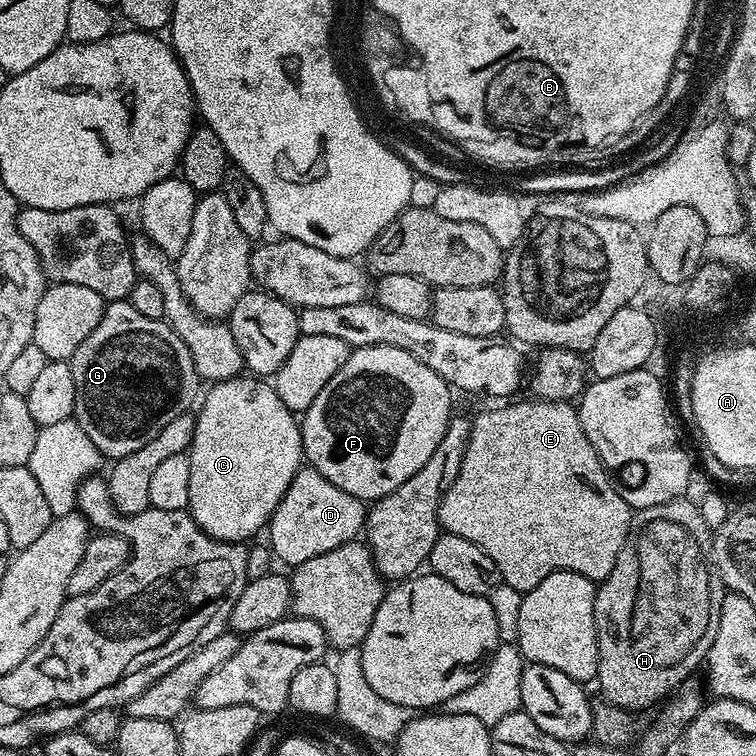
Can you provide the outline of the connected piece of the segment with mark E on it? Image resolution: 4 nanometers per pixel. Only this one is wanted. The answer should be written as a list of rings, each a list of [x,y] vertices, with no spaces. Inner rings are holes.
[[[517,399],[515,402],[505,403],[508,404],[505,408],[492,408],[489,412],[484,412],[480,417],[475,417],[472,420],[470,439],[464,451],[458,476],[454,478],[454,482],[440,499],[438,518],[441,529],[450,534],[458,534],[458,538],[466,538],[466,542],[474,542],[474,546],[486,550],[486,554],[490,554],[490,559],[494,561],[494,566],[498,566],[501,581],[514,586],[514,590],[518,590],[521,594],[534,590],[534,586],[538,586],[538,582],[542,582],[542,578],[555,572],[577,572],[594,582],[605,580],[610,574],[610,570],[614,570],[614,562],[626,542],[628,529],[632,526],[634,510],[620,497],[612,477],[604,469],[600,456],[586,438],[586,434],[582,430],[579,411],[566,400],[527,399]]]

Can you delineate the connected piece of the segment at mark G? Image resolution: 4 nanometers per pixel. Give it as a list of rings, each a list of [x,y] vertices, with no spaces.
[[[113,300],[107,305],[90,338],[78,346],[70,361],[74,370],[76,410],[74,418],[86,430],[90,442],[98,446],[101,457],[112,456],[113,461],[122,459],[134,450],[142,450],[150,438],[163,430],[178,414],[189,411],[196,396],[196,387],[202,384],[200,375],[194,370],[194,358],[186,350],[186,342],[164,320],[151,320],[138,314],[127,300]]]

